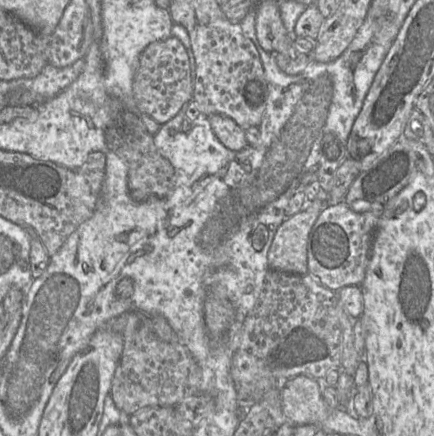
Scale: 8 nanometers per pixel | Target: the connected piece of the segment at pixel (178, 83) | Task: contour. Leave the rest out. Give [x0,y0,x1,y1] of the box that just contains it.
[133,36,193,124]

